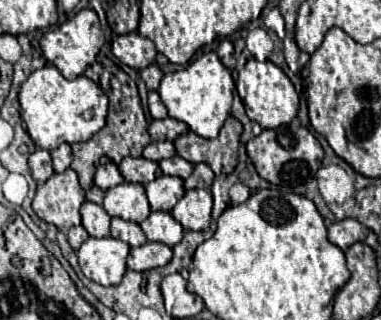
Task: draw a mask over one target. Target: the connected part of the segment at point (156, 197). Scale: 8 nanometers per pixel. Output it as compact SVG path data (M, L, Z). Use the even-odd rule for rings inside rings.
M161 175L155 181L147 183L145 191L151 203L151 211L171 211L175 203L185 195L183 179L171 175Z

